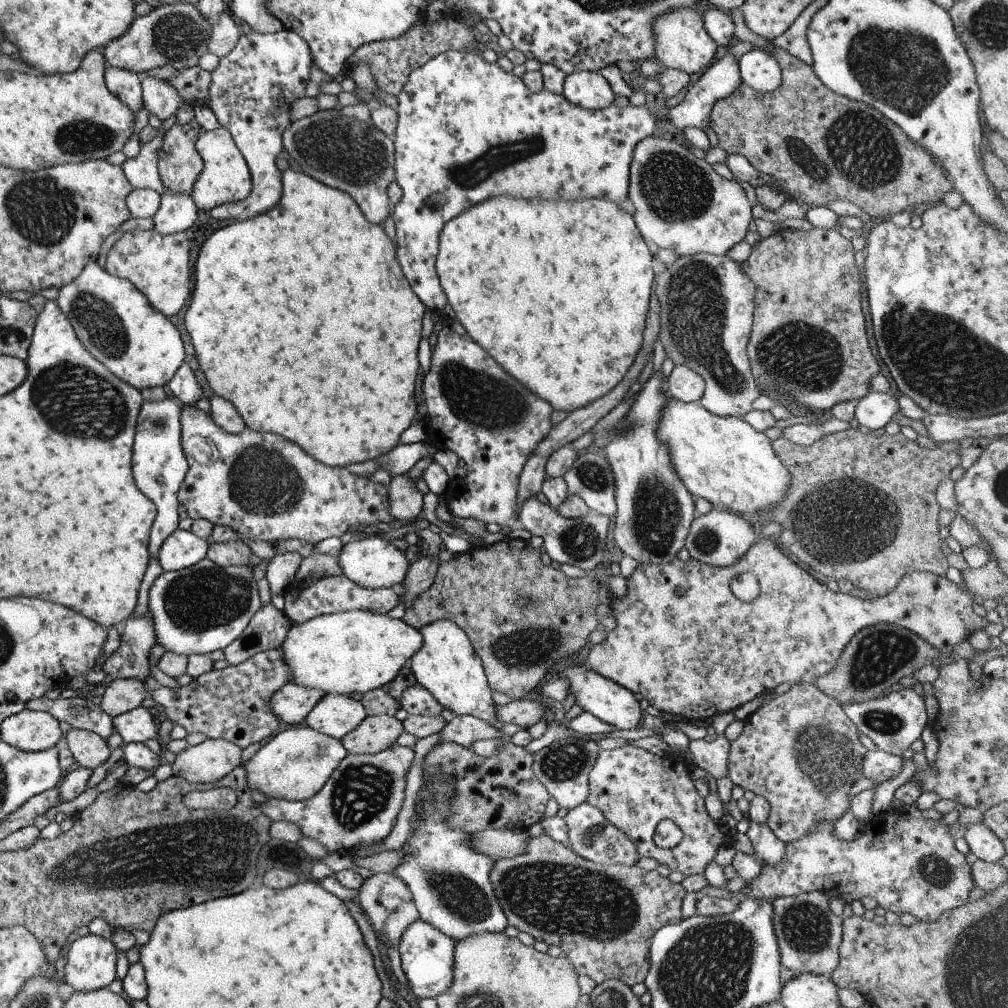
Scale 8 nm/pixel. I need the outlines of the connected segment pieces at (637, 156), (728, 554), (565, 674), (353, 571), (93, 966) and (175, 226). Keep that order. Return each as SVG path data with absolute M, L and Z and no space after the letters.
M660 134L646 137L634 146L627 174L633 222L648 245L673 250L680 257L698 253L720 257L744 240L753 216L743 188L733 179L721 178L686 146Z
M713 507L705 515L695 517L689 526L684 548L689 557L711 568L727 568L737 564L737 560L745 555L758 538L758 524L745 521L733 511Z
M585 664L569 666L566 670L559 673L558 677L563 678L569 684L568 692L573 694L575 704L582 711L591 714L595 719L613 726L614 729L633 729L638 726L641 720L641 710L639 710L638 706L639 699L628 689L603 678L603 676L599 676L593 670L587 670Z
M369 536L361 538L360 541L352 538L341 548L338 556L337 564L345 578L349 578L353 584L363 586L363 588L395 588L403 582L409 568L405 551L397 549L391 542L379 537Z
M87 934L64 951L67 958L61 976L74 992L104 989L115 979L116 949L110 939Z
M162 190L159 194L159 207L150 219L153 222L152 230L163 234L183 232L195 222L197 217L196 207L187 194L173 194L169 190Z

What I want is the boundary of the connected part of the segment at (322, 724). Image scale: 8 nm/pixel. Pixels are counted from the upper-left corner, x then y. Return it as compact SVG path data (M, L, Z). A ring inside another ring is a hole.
M324 695L307 716L305 723L313 731L340 740L365 718L363 706L347 695Z

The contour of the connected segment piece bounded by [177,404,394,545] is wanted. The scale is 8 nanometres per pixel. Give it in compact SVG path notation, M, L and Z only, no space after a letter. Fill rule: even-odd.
M193 404L181 405L179 408L179 442L181 442L181 450L183 456L187 462L188 470L185 474L184 483L181 484L179 492L177 492L177 503L185 507L187 511L187 520L205 519L209 521L213 526L215 524L221 524L221 526L229 526L233 528L237 534L245 538L253 538L253 540L264 541L265 544L282 544L285 540L305 540L316 545L318 542L330 537L339 538L343 533L347 531L349 526L355 526L357 524L374 525L377 522L383 522L389 524L393 522L394 518L391 518L387 510L387 498L388 490L383 484L374 484L367 478L356 476L348 472L345 467L329 467L325 464L318 463L311 456L308 456L301 448L297 447L297 444L285 440L274 433L261 433L250 430L246 427L241 430L239 434L230 434L221 430L215 425L215 422L211 419L211 416L205 414L201 410L198 410Z

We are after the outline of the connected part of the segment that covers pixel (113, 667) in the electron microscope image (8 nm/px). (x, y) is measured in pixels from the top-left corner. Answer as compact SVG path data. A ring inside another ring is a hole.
M145 610L143 616L129 616L118 629L119 646L100 661L97 673L102 671L103 675L116 679L133 678L145 684L148 675L151 677L149 652L157 642L151 612Z

